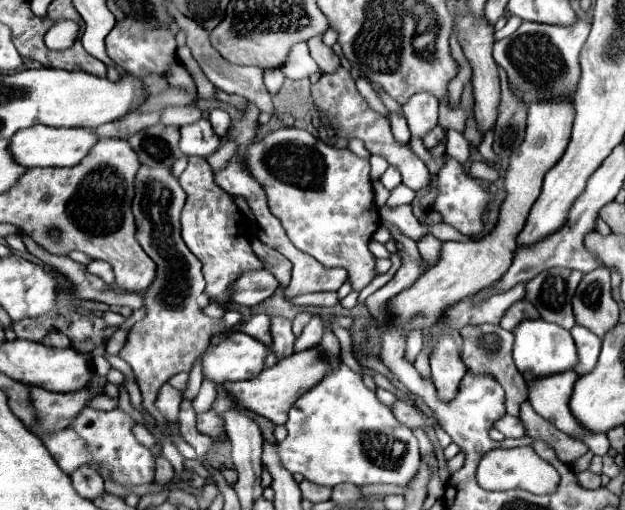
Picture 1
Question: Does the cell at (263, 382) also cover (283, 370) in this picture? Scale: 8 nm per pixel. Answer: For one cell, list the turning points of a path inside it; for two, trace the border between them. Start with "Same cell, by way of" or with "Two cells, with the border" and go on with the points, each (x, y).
Same cell, by way of (264, 381)

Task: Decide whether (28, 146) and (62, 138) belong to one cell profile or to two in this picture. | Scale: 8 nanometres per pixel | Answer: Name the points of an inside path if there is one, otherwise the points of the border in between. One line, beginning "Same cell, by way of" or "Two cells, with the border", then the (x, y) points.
Same cell, by way of (46, 146)

